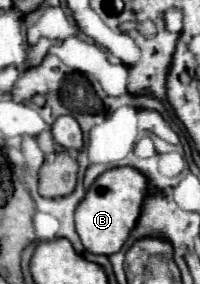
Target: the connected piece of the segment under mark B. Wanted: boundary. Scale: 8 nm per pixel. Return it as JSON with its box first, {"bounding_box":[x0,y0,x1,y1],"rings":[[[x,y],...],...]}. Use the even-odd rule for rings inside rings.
{"bounding_box":[76,168,148,254],"rings":[[[112,168],[106,170],[86,192],[86,198],[76,208],[76,232],[84,248],[92,254],[116,254],[126,244],[130,232],[140,218],[140,204],[144,204],[144,188],[148,188],[148,176],[136,172],[136,168]]]}

